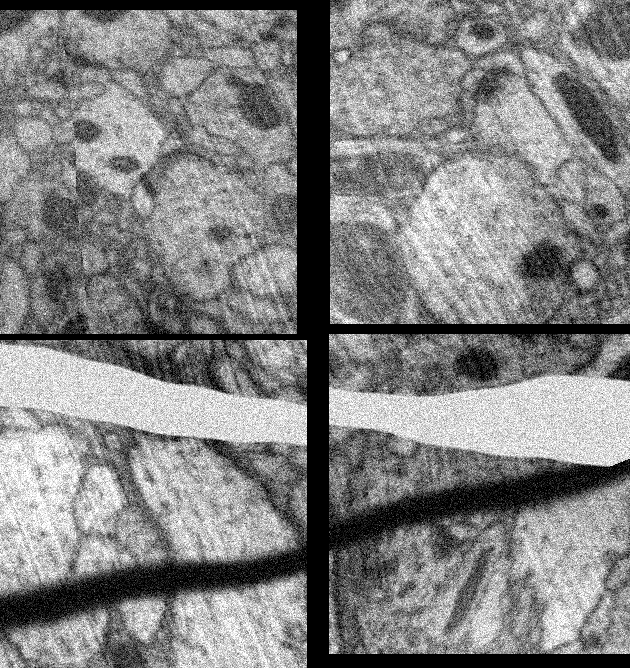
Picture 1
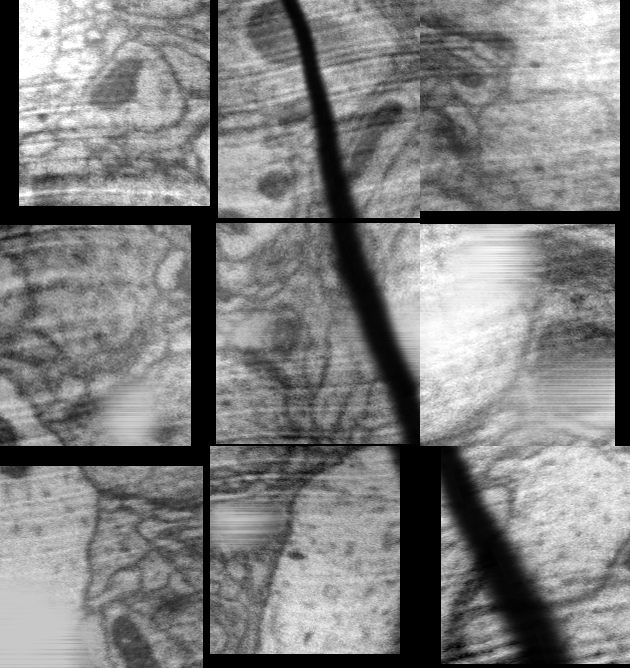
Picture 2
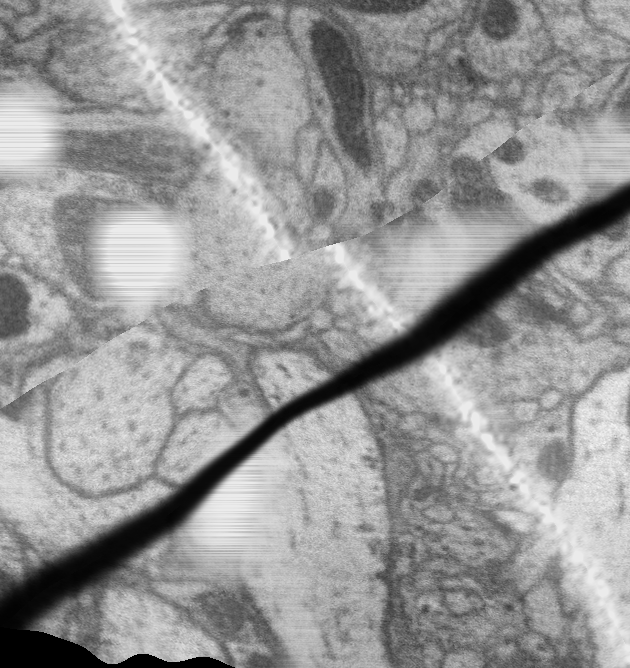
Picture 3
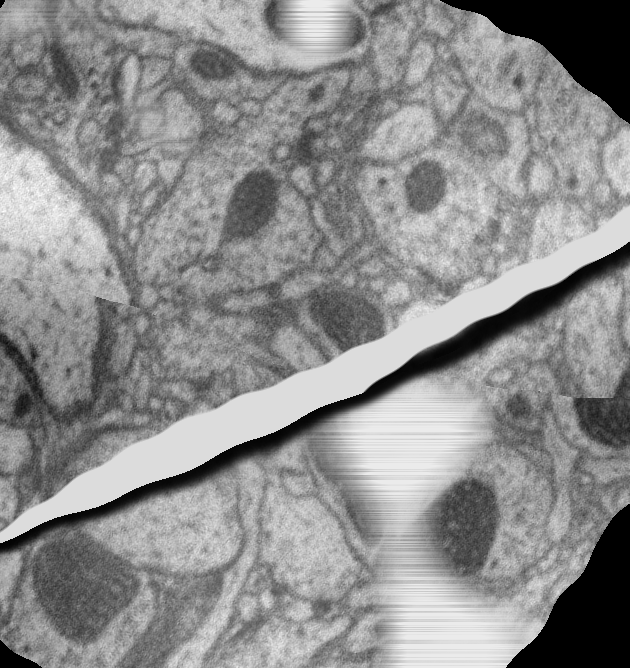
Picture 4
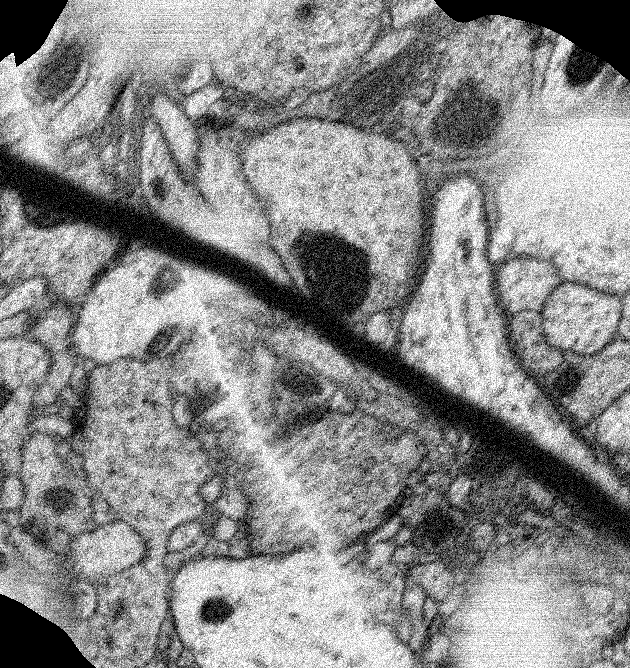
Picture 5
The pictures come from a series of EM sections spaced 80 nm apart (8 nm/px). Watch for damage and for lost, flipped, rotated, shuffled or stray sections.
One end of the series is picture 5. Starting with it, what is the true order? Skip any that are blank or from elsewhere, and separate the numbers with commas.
5, 2, 1, 3, 4

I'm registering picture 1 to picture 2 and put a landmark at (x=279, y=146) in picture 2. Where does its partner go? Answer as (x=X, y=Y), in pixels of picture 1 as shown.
(x=87, y=96)

